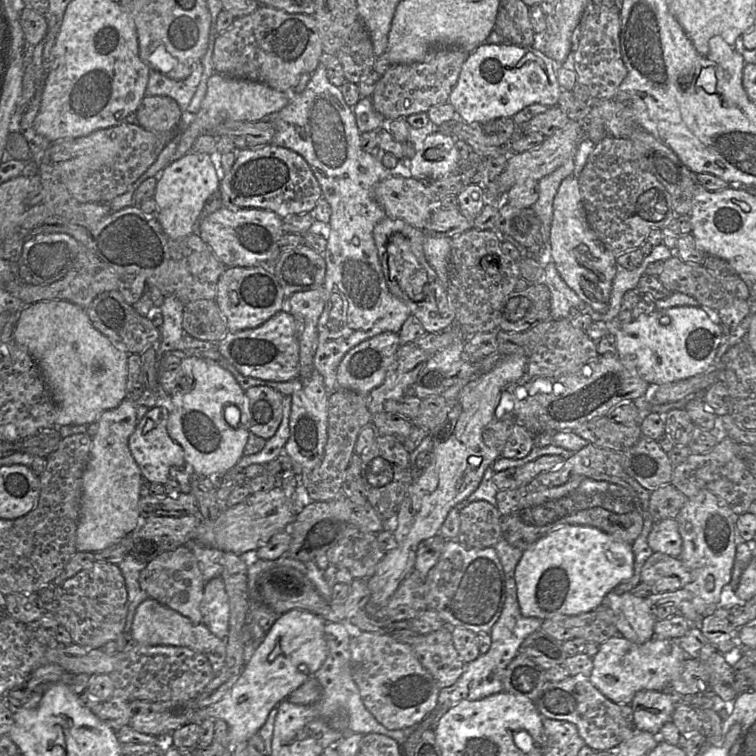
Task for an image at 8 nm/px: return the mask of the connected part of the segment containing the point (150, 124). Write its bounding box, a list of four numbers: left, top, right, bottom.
[135,96,182,132]

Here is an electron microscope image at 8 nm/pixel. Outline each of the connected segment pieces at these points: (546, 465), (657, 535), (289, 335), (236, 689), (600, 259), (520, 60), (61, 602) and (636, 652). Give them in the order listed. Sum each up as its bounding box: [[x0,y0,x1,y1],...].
[[493,455,565,490],[647,518,682,558],[217,309,300,382],[190,609,327,746],[549,175,616,313],[448,43,562,125],[54,561,128,649],[589,637,689,705]]

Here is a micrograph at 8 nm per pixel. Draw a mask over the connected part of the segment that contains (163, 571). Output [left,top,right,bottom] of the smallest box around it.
[139,545,205,623]

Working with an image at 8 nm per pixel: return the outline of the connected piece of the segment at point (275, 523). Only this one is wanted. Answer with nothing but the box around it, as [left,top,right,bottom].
[194,486,296,555]

